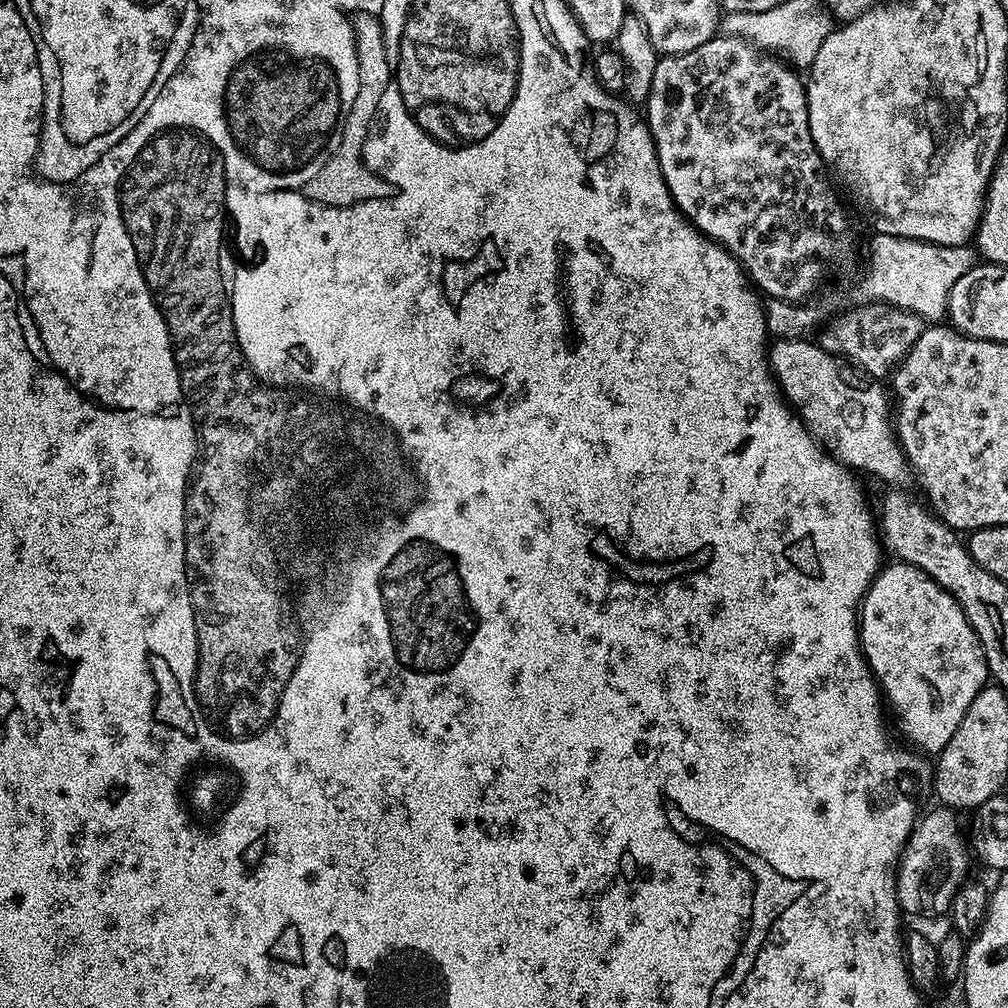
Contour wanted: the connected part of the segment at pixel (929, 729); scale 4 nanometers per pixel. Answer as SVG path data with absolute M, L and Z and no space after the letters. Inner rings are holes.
M892 562L889 568L888 565L881 567L872 579L872 585L868 587L864 599L861 600L858 609L858 627L860 629L860 651L863 652L864 660L868 663L868 671L874 677L876 683L880 685L880 691L887 707L891 711L892 708L896 711L896 716L900 719L901 734L909 740L907 743L913 749L916 747L921 748L924 752L940 753L946 746L946 742L950 742L950 738L954 738L954 730L958 730L958 722L962 722L966 710L970 710L970 702L974 702L974 698L986 687L990 680L986 658L982 654L982 646L978 642L978 634L974 634L962 606L958 606L956 599L942 586L938 586L938 582L934 582L934 578L930 578L930 574L926 574L918 566Z

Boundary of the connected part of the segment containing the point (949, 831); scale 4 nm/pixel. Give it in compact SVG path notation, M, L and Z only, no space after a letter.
M936 806L936 809L933 812L928 812L917 819L912 833L908 835L908 841L904 844L904 851L900 853L900 863L895 869L896 873L896 901L900 903L901 913L907 914L908 912L912 916L944 916L945 913L949 911L949 908L952 905L952 900L955 897L955 894L963 885L965 881L969 879L970 874L968 874L968 856L970 860L970 848L966 843L965 837L964 840L960 837L960 824L956 821L957 813L951 808L945 808L943 806Z

